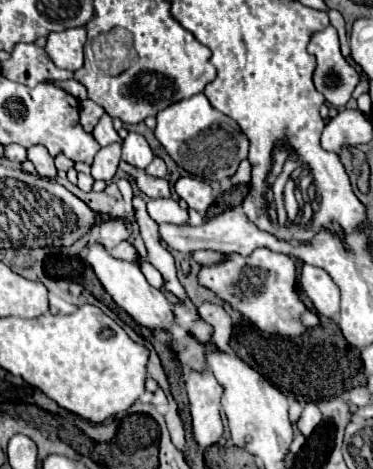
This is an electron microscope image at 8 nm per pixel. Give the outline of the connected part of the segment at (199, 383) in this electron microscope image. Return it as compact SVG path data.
M209 370L187 372L185 384L193 422L193 438L199 450L205 450L217 444L223 434L223 422L219 416L223 388Z

